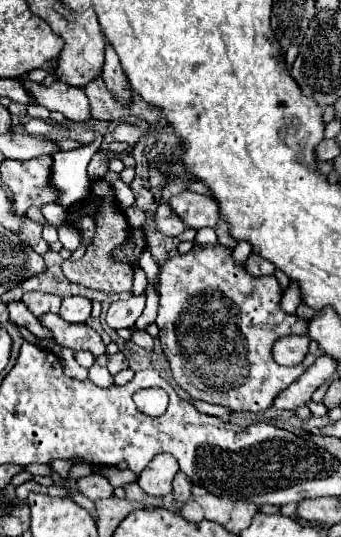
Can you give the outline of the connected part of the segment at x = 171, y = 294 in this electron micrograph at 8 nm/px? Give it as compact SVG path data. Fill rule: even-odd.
M195 245L185 255L167 259L159 269L159 339L165 357L171 363L173 379L191 397L203 399L215 405L223 405L231 411L265 411L273 399L289 387L299 375L303 375L317 357L323 355L317 341L311 339L307 359L297 367L281 367L271 357L271 347L279 337L285 335L307 335L309 323L287 315L281 309L281 287L273 275L263 279L251 279L241 265L233 263L231 249L223 245ZM223 297L233 305L223 305Z

